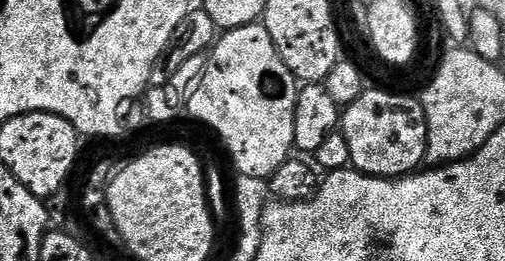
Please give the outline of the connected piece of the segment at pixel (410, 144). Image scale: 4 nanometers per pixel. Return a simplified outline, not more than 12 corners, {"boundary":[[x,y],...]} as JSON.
{"boundary":[[364,88],[342,110],[350,168],[406,177],[427,156],[418,96]]}

